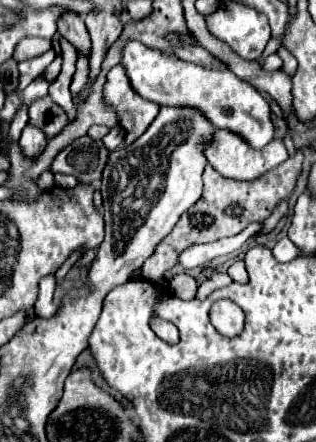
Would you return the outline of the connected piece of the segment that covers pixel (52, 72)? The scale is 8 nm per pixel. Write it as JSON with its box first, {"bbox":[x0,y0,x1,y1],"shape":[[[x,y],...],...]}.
{"bbox":[43,55,62,84],"shape":[[[57,55],[53,62],[45,69],[43,77],[51,84],[61,71],[62,57]]]}

